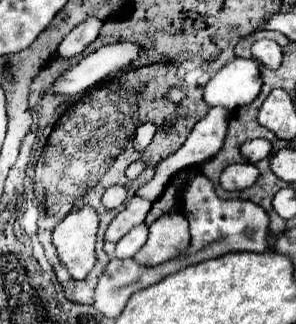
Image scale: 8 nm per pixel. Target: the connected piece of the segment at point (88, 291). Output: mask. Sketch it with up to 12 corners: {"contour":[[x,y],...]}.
{"contour":[[96,251],[96,267],[84,281],[58,279],[66,299],[92,305],[108,255]]}

